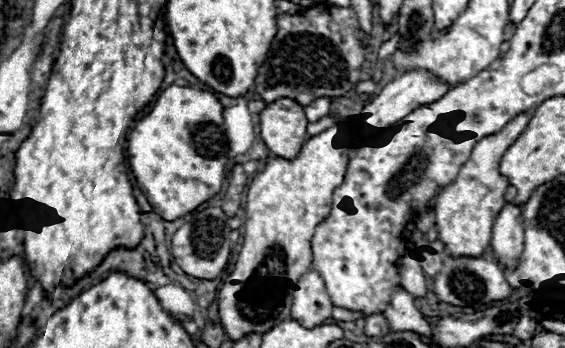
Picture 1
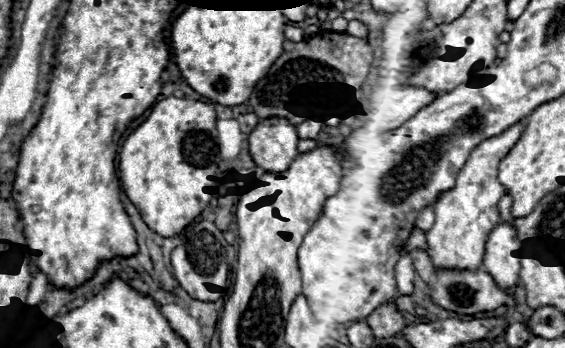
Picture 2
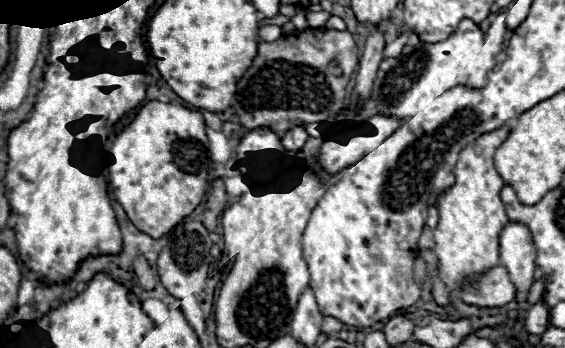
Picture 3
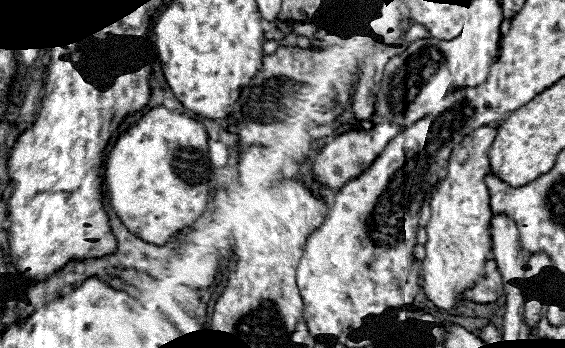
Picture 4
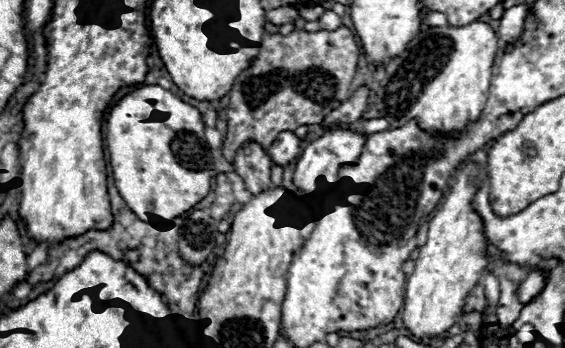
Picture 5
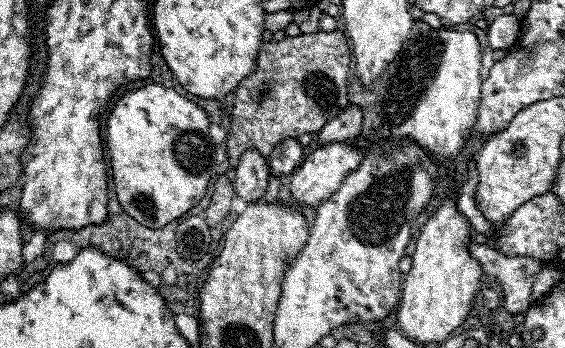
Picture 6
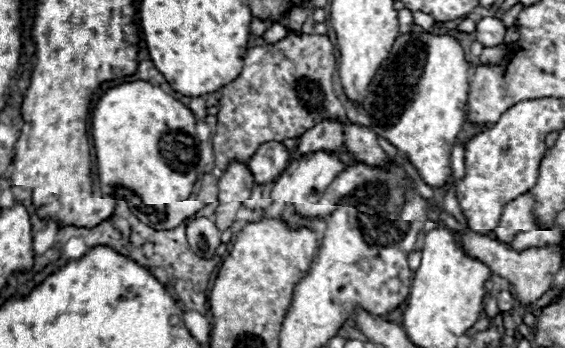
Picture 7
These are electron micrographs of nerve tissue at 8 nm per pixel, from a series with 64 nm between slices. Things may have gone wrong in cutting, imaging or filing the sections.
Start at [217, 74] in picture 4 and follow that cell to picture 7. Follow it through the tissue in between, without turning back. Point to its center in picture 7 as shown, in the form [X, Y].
[196, 27]

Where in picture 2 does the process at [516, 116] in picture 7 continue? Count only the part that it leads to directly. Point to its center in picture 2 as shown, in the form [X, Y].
[555, 144]

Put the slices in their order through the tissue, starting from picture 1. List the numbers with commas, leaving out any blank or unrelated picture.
1, 2, 3, 4, 5, 6, 7

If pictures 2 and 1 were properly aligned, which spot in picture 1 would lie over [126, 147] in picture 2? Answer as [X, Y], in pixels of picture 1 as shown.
[130, 134]

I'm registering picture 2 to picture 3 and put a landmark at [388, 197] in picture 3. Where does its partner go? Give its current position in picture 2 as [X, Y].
[382, 196]

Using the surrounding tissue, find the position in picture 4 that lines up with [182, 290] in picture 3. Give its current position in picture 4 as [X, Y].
[193, 281]

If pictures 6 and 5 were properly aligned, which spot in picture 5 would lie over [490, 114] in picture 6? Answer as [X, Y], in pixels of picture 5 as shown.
[497, 111]

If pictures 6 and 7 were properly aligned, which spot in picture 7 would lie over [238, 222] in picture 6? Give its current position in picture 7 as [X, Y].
[250, 223]

